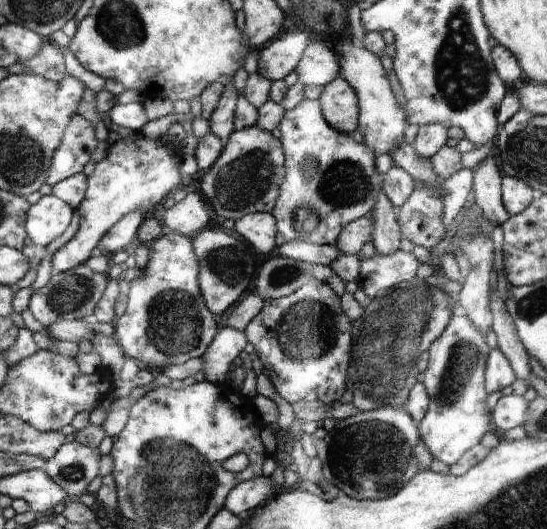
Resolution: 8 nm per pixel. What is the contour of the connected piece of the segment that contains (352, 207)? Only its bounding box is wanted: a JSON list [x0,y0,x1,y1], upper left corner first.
[270,99,383,245]

